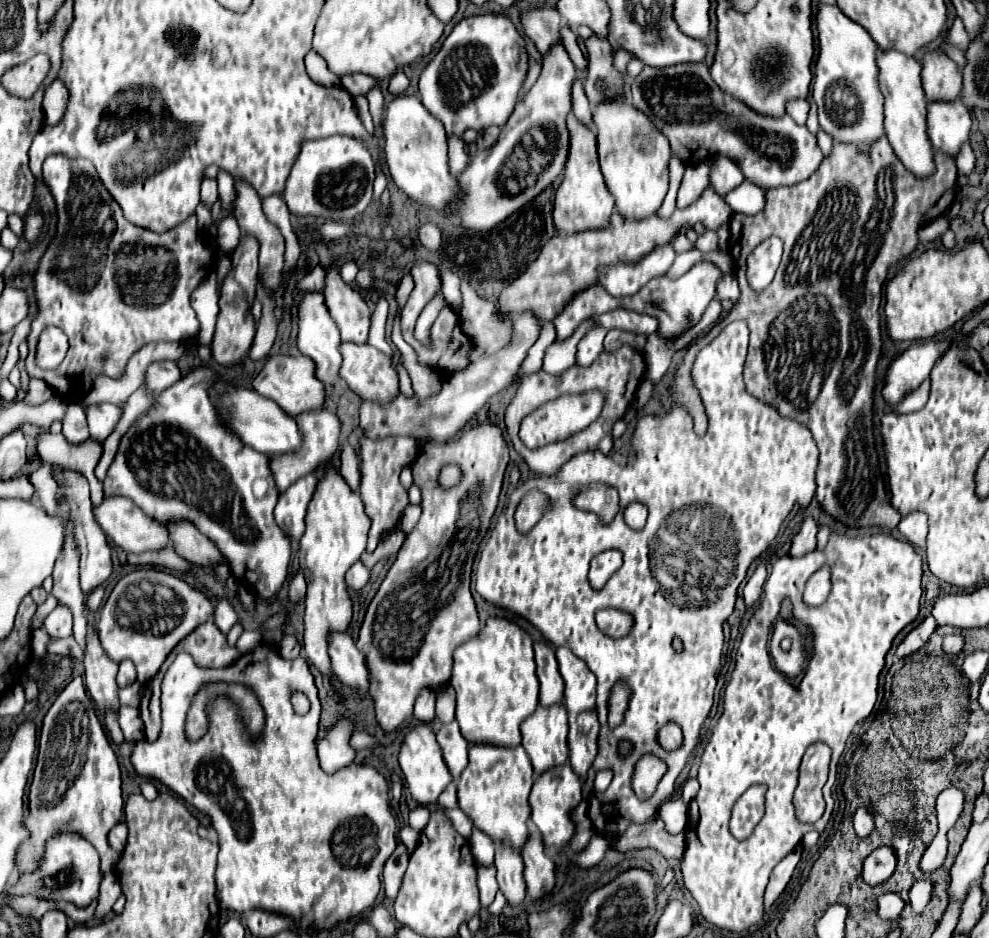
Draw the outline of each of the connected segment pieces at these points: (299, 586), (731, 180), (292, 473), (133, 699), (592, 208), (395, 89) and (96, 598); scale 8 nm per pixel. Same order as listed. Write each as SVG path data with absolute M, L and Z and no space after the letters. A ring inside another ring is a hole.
M298 570L290 580L290 602L292 602L292 606L302 602L304 596L306 596L306 578L302 576L302 570Z
M718 156L714 168L712 168L712 188L724 196L728 190L736 188L744 180L740 168L726 156Z
M314 410L314 412L302 412L302 416L296 416L298 430L302 432L302 448L298 452L288 452L282 456L268 456L270 458L270 470L274 472L274 484L278 484L278 492L282 494L284 488L294 484L298 478L318 470L322 464L326 464L336 452L338 452L338 436L340 436L340 420L328 410Z
M134 682L132 686L128 686L128 688L124 688L124 690L118 690L118 700L120 700L120 704L138 706L140 698L142 698L142 688L140 688L138 682Z
M568 116L566 128L570 132L570 152L564 168L564 180L556 190L554 200L554 224L564 234L576 234L582 230L592 230L604 226L604 222L610 218L614 200L610 196L610 190L606 188L604 176L600 172L598 154L596 154L596 136L590 126L584 126L576 120L576 116Z
M398 70L391 78L388 90L391 94L397 96L406 91L410 84L409 79L402 70Z
M99 586L93 590L86 598L86 604L91 611L96 611L102 604L105 595L104 586Z

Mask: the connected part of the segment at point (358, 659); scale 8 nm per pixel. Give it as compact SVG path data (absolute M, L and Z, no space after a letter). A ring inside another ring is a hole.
M330 632L328 654L332 662L332 672L342 684L350 688L358 688L360 692L368 690L370 682L368 682L366 660L346 632L340 632L340 634Z

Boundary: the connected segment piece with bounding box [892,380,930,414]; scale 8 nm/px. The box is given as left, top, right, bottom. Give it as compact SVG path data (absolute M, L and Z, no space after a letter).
M930 380L922 382L920 388L908 392L904 396L904 400L892 408L892 412L894 414L912 414L912 412L918 412L928 402L928 394L930 394Z

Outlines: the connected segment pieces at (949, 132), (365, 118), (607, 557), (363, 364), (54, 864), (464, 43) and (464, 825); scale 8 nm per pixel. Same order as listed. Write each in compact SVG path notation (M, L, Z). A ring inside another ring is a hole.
M932 100L928 102L928 136L934 150L956 156L958 148L968 142L970 134L970 114L960 104L960 100Z
M359 95L354 98L356 112L369 135L374 135L374 123L369 111L368 100L364 95Z
M606 550L594 556L590 562L590 572L588 572L590 584L594 588L602 588L620 566L622 566L622 552L618 550Z
M340 344L340 376L366 400L386 402L398 394L398 374L390 356L370 344Z
M76 832L72 834L60 834L52 836L44 852L38 860L38 868L30 872L22 872L16 882L8 884L6 892L8 896L38 896L42 900L54 900L54 902L70 902L74 906L88 906L90 900L98 898L98 888L102 882L102 872L100 872L100 858L96 848Z
M478 14L458 22L452 34L444 40L440 52L420 74L420 100L434 118L438 118L446 130L446 136L462 140L466 130L484 130L488 126L504 126L514 110L518 90L528 70L526 42L504 14Z
M459 808L446 811L446 815L455 830L468 840L473 828L471 819Z

